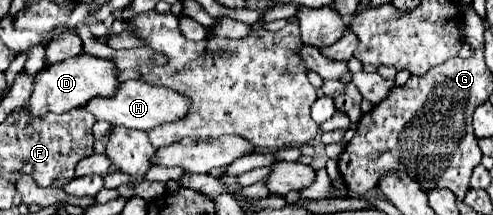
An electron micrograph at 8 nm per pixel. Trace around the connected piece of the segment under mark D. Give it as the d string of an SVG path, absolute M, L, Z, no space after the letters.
M82 53L74 59L66 59L42 69L36 77L36 87L32 91L32 99L28 99L30 113L36 117L44 117L46 113L66 113L76 107L84 107L90 99L102 97L108 99L116 95L120 81L118 69L112 59L100 59L88 53Z

